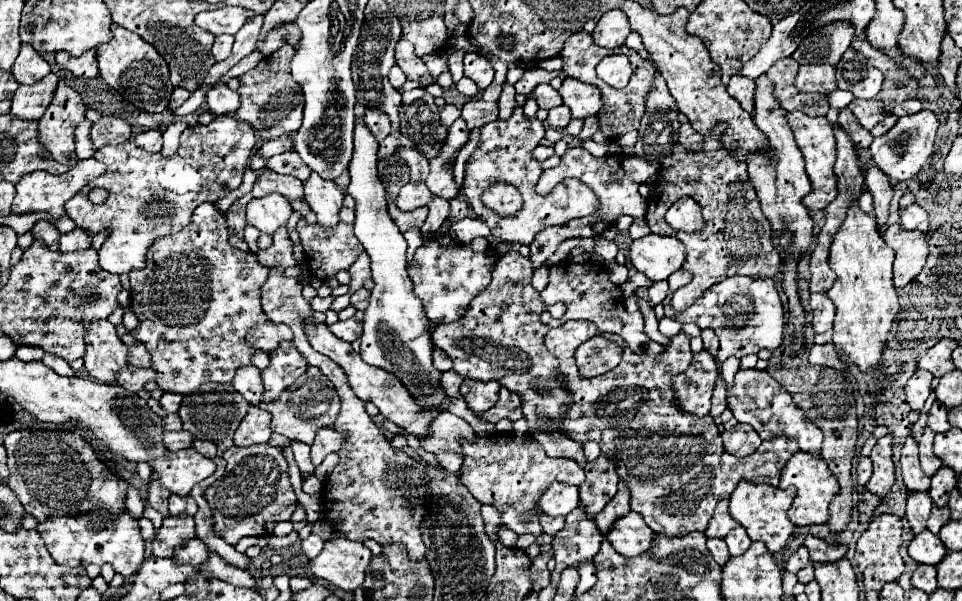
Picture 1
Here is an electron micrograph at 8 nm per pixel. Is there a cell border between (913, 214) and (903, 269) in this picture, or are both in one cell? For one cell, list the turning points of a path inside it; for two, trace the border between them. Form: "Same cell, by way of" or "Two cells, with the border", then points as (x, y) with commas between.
Two cells, with the border (899, 222), (901, 223), (901, 226), (904, 229), (918, 230), (922, 233), (927, 234)

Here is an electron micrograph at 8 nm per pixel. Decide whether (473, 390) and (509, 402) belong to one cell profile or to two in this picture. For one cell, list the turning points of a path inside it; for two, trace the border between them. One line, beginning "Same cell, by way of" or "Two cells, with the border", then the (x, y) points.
Two cells, with the border (479, 416), (483, 415), (486, 411), (489, 411), (492, 407), (494, 407), (494, 405), (496, 405), (497, 400), (499, 399), (499, 392), (501, 386)

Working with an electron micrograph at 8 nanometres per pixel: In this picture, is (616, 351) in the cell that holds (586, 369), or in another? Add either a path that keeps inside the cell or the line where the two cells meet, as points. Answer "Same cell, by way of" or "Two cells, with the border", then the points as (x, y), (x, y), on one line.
Same cell, by way of (601, 360)

